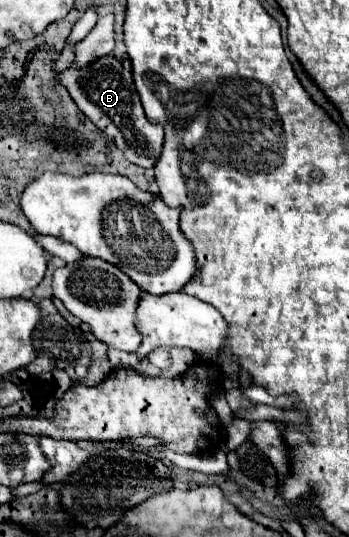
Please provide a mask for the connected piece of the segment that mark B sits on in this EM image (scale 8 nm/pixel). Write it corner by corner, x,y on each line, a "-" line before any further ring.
104,55
82,69
70,65
68,69
64,69
64,73
58,75
58,79
70,91
70,97
76,101
80,111
116,143
116,147
126,155
130,163
146,169
154,167
162,149
164,129
162,125
154,125
146,119
132,81
132,73
124,65
124,61
112,55

